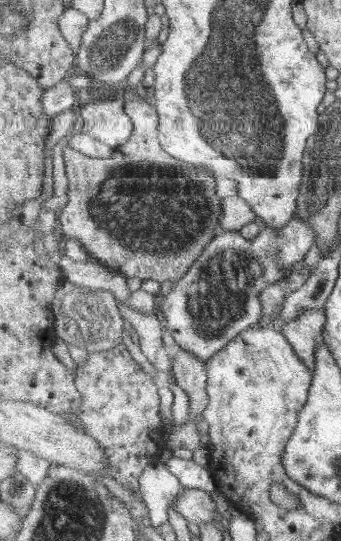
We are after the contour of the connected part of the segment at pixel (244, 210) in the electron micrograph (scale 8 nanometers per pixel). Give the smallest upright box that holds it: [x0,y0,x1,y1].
[217,194,257,234]

